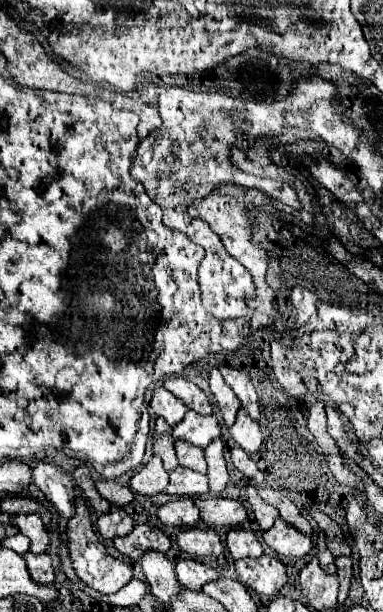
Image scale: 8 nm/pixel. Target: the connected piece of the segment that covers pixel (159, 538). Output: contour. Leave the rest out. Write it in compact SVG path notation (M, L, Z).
M135 524L135 528L121 538L113 540L113 546L131 560L141 560L147 552L155 550L165 554L171 546L167 534L161 528L149 526L149 524Z

